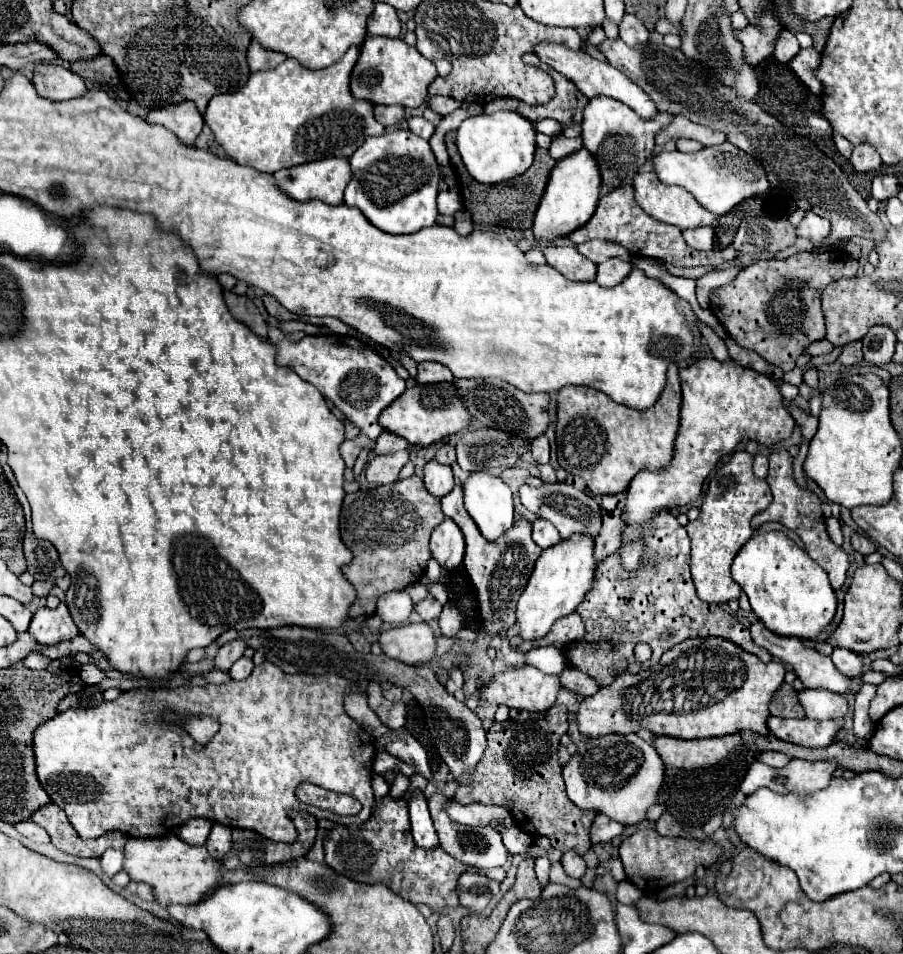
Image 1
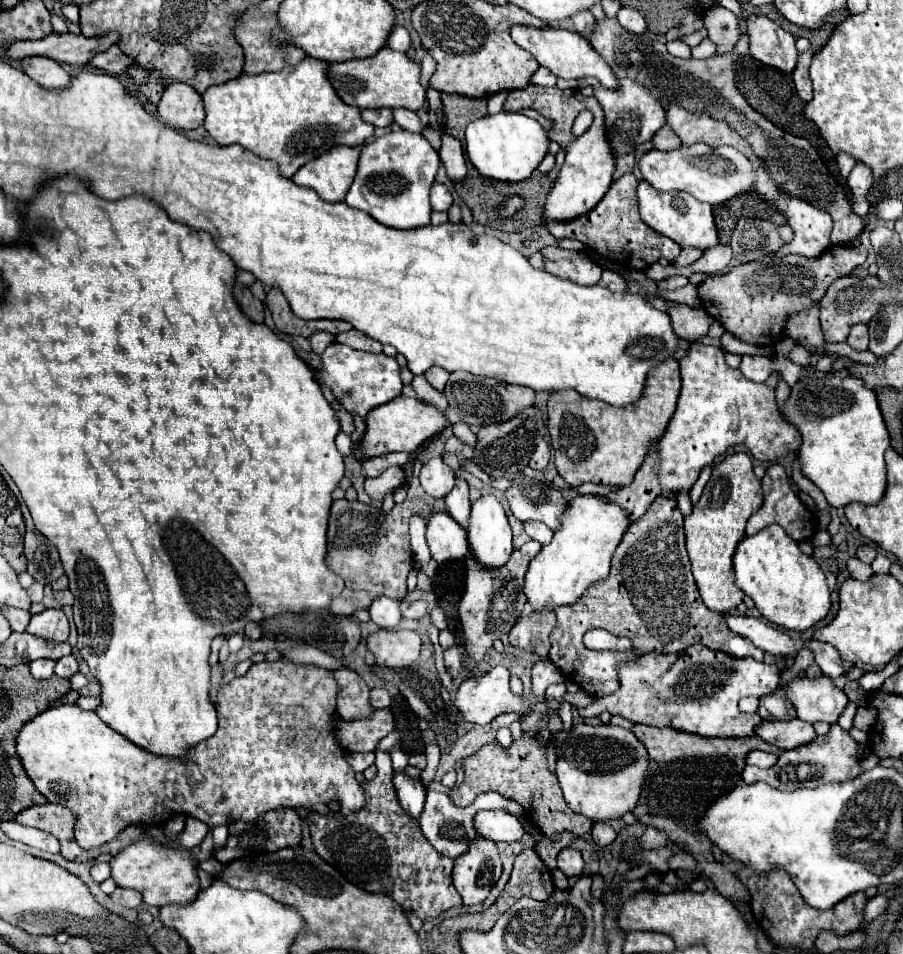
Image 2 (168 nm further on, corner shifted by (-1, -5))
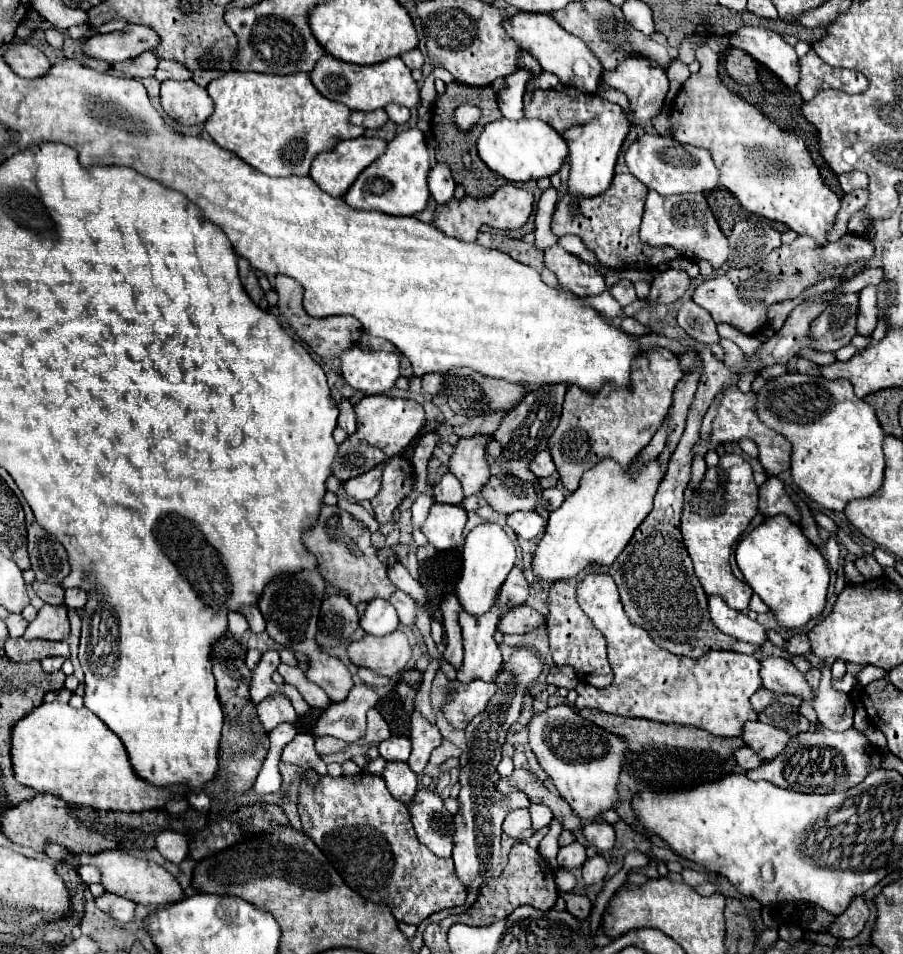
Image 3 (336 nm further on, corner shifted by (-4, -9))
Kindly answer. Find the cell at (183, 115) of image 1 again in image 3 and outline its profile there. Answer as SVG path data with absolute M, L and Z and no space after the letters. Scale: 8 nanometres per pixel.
M164 81L160 85L160 103L166 115L180 125L204 123L212 111L214 103L206 89L190 81Z

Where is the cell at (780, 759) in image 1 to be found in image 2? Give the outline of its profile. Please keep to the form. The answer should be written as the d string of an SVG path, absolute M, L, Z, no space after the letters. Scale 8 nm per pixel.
M751 751L751 753L747 755L745 763L747 763L747 765L757 765L757 767L761 767L761 769L767 769L767 767L775 765L775 759L777 759L775 753L767 753L767 751Z

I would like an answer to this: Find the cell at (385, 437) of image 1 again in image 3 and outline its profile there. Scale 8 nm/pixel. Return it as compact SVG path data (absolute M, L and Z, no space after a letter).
M382 465L370 469L368 473L360 475L360 477L354 477L354 479L348 479L344 483L344 489L350 497L354 497L356 501L362 501L362 499L372 499L378 491L380 491L380 479L382 479Z

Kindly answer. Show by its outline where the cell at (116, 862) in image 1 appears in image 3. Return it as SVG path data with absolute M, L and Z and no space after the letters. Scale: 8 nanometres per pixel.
M82 865L82 867L78 867L78 875L80 875L80 879L82 879L84 883L88 883L88 885L100 883L100 871L98 871L98 867L94 867L94 865Z

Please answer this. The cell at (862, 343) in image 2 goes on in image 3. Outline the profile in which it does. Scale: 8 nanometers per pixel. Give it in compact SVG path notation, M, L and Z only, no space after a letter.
M868 285L860 291L860 311L858 311L858 335L870 337L876 329L876 285Z

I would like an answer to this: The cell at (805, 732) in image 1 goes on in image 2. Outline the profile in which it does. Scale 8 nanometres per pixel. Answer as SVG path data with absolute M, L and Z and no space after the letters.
M793 719L793 721L761 721L755 727L755 735L759 735L763 741L779 749L795 749L799 745L813 741L817 733L811 723Z

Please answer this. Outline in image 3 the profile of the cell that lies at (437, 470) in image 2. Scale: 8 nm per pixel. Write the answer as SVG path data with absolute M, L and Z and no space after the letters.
M444 473L440 481L434 485L434 499L438 503L460 503L464 499L462 495L462 485L452 473Z

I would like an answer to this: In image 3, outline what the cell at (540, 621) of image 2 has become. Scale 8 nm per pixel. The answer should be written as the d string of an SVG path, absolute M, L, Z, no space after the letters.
M520 605L520 607L510 609L502 617L502 623L498 625L498 629L504 635L524 635L524 633L530 633L530 631L536 631L542 625L546 625L544 615L540 615L536 609L532 609L528 605Z

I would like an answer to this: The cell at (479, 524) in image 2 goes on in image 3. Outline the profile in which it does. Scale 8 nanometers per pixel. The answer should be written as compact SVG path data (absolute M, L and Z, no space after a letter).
M484 521L466 535L466 543L462 549L462 577L456 585L456 597L470 615L482 615L492 607L498 589L514 567L514 559L516 547L498 523Z

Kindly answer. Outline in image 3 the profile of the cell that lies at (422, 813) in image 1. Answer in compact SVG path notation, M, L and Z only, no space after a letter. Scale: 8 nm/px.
M388 763L382 777L386 779L386 785L390 789L390 793L400 799L402 803L412 803L416 789L418 789L418 777L412 773L412 769L408 767L408 763Z

